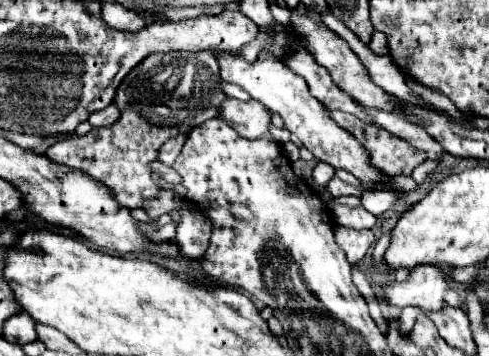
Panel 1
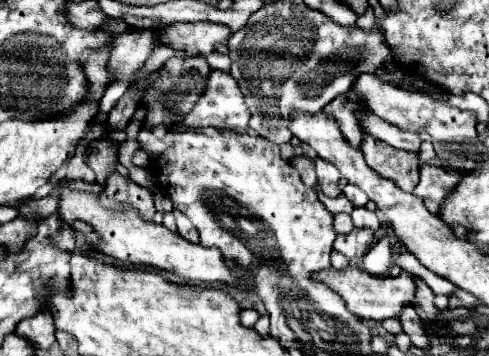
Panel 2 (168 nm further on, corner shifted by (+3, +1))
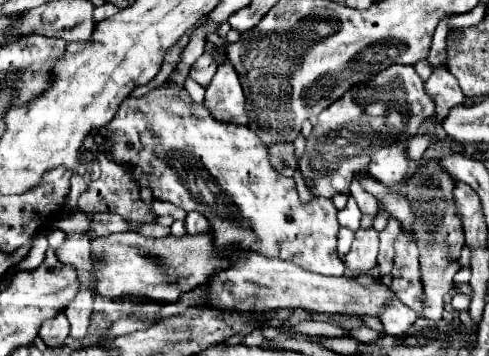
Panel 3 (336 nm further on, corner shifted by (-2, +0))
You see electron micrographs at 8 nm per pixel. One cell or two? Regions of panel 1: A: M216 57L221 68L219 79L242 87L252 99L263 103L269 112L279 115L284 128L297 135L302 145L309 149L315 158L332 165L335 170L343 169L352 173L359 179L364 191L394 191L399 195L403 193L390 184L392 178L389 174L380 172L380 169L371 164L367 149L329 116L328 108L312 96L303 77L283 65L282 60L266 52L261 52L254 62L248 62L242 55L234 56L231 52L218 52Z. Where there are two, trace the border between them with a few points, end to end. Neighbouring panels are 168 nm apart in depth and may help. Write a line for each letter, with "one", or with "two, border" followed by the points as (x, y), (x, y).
A: one

